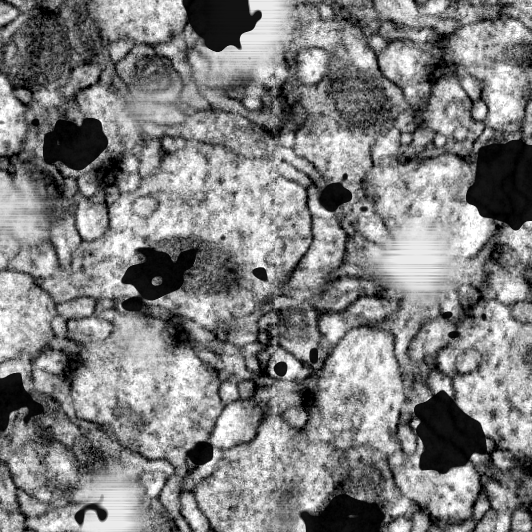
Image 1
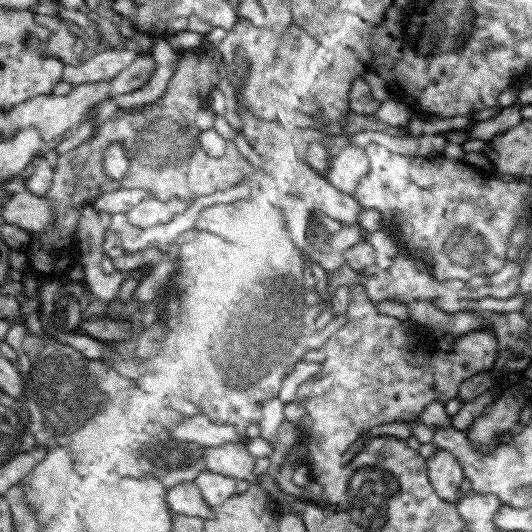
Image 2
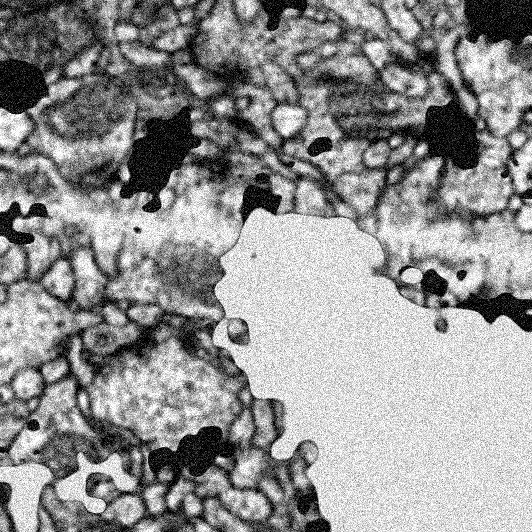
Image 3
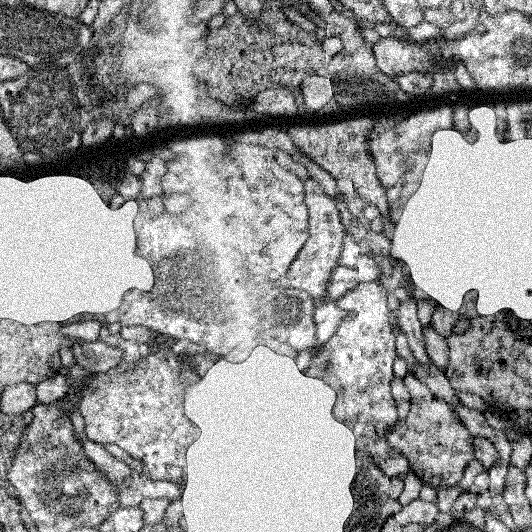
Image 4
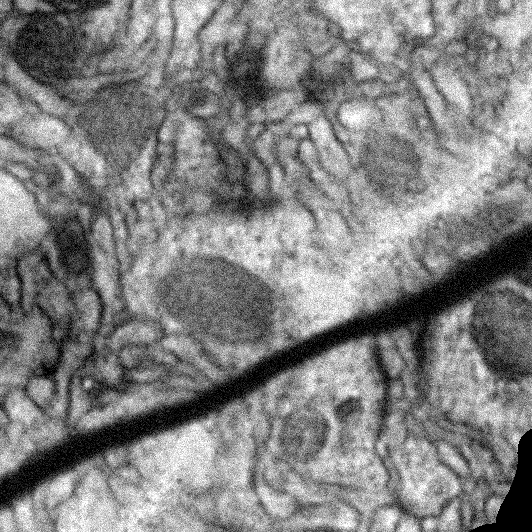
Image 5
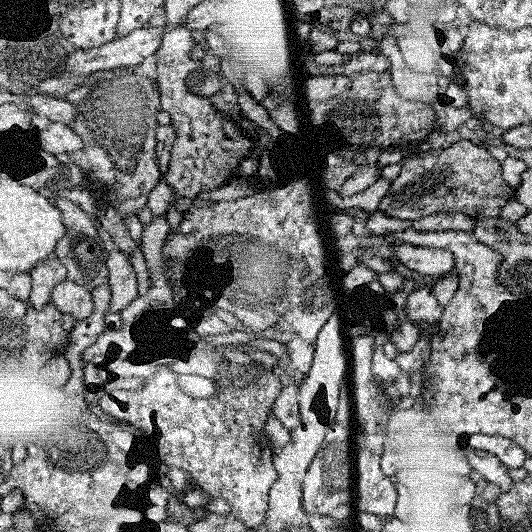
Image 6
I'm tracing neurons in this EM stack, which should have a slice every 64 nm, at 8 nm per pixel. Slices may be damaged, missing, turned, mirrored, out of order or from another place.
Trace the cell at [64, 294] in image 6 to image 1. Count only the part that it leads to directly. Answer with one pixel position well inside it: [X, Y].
[40, 260]

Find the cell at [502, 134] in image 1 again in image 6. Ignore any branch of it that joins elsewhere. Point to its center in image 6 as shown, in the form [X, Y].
[463, 179]

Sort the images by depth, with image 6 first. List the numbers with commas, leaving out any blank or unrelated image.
6, 5, 2, 3, 4, 1

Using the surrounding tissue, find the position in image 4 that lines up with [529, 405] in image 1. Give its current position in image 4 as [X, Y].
[523, 367]

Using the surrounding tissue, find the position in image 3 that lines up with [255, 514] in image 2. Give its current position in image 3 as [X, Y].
[51, 332]

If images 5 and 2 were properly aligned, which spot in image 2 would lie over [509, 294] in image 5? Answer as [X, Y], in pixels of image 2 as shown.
[405, 12]

